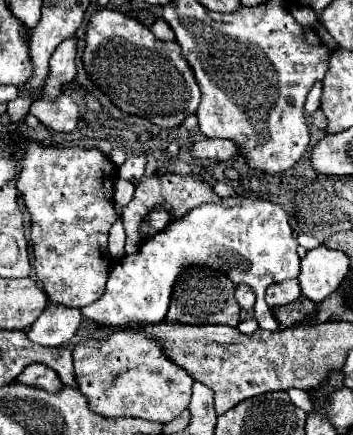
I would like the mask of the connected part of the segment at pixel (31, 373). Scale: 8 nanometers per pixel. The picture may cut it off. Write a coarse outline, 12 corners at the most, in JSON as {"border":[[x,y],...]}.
{"border":[[29,365],[19,385],[59,393],[63,383],[45,365]]}

